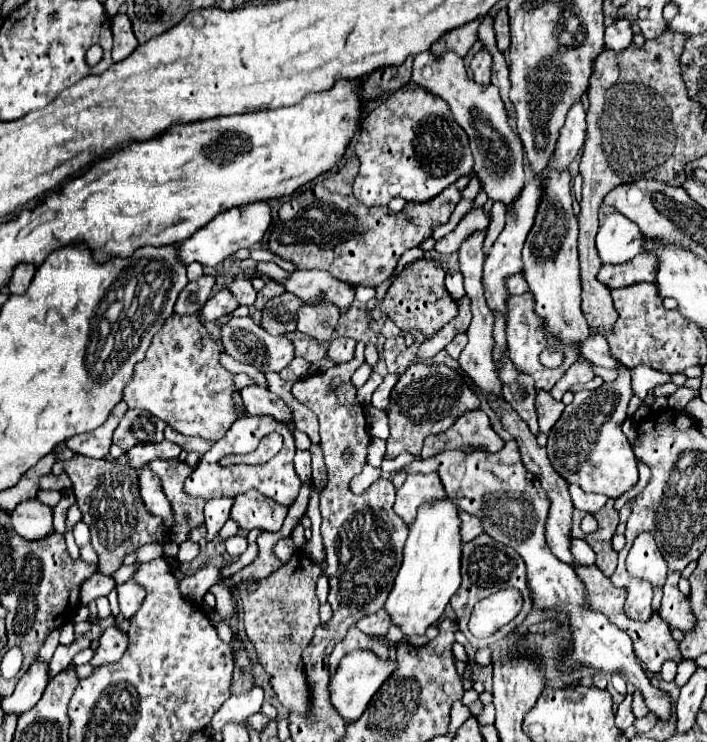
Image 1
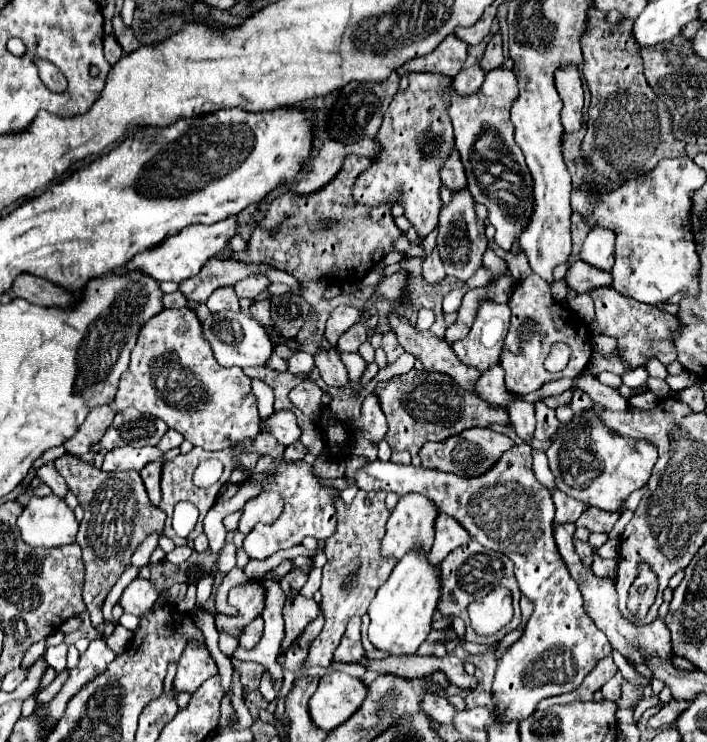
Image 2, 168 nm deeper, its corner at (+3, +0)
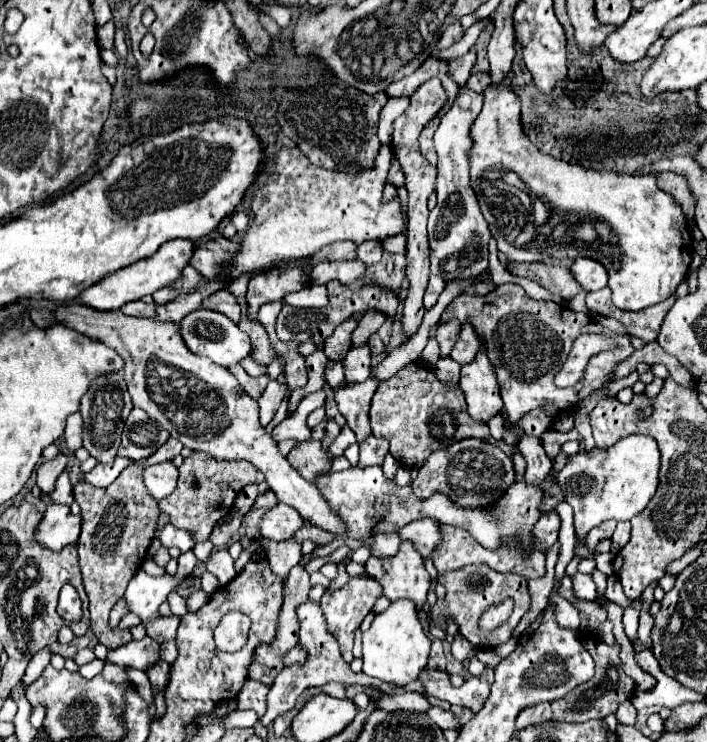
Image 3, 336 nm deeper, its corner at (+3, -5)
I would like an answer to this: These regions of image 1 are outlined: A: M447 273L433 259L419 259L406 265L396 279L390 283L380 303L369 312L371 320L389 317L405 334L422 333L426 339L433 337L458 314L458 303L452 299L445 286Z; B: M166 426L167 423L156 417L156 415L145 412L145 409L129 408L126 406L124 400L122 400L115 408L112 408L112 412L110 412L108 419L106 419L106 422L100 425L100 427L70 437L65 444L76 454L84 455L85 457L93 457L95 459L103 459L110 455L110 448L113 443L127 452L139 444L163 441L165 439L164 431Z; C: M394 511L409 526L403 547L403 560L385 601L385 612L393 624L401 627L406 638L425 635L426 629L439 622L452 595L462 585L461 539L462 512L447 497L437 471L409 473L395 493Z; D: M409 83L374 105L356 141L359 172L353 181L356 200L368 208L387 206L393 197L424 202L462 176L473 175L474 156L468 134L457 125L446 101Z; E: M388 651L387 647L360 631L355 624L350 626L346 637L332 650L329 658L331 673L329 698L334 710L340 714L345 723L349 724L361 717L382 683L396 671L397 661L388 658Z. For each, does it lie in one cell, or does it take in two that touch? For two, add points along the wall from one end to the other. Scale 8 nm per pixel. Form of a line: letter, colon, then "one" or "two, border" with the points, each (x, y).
A: one
B: two, border (129, 408), (113, 430), (113, 442)
C: two, border (446, 497), (425, 501), (421, 504), (416, 509), (416, 514), (409, 526)
D: one
E: two, border (387, 658), (368, 647), (357, 648), (348, 652), (339, 661), (335, 673), (331, 675)

